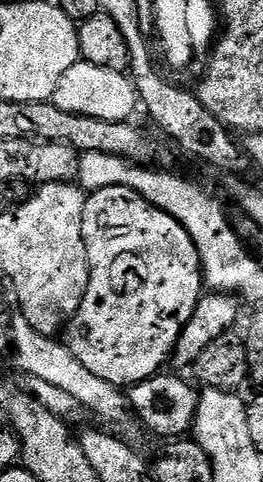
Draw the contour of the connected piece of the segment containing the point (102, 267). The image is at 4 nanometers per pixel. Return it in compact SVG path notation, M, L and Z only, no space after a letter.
M105 186L101 190L88 195L85 202L85 210L83 211L83 237L85 238L85 246L87 247L91 277L89 278L87 293L77 310L77 314L71 319L71 323L65 329L67 348L73 354L73 358L77 358L77 362L81 362L81 366L88 368L89 374L97 374L97 378L105 378L105 382L109 382L110 384L116 386L124 386L123 384L134 386L143 380L150 380L152 376L156 375L162 369L159 367L166 360L168 363L174 357L179 336L182 335L187 323L193 318L193 314L199 305L199 300L205 294L203 263L199 261L197 246L193 242L193 238L185 230L185 226L181 226L181 222L177 222L177 218L165 214L157 206L150 204L142 191L130 188L129 186Z

